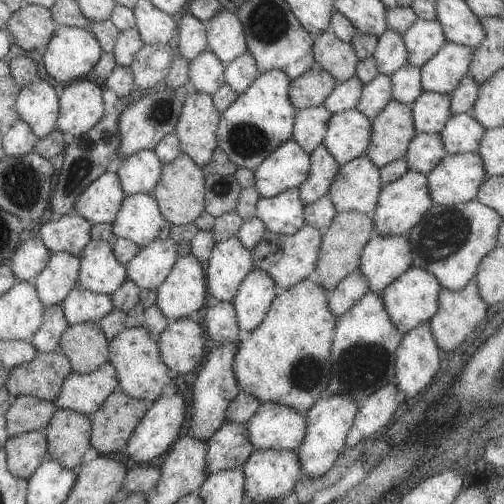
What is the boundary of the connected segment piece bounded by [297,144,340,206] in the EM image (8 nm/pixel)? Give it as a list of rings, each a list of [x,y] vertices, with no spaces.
[[[323,144],[316,146],[308,156],[310,165],[307,176],[297,187],[299,200],[303,206],[326,194],[340,167]]]

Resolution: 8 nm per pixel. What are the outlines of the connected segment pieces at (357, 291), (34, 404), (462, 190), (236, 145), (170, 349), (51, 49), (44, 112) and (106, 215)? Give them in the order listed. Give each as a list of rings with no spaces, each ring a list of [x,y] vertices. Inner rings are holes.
[[[355,269],[349,276],[345,276],[327,295],[327,308],[337,318],[347,312],[362,296],[369,292],[365,278]]]
[[[19,395],[5,409],[5,430],[8,437],[27,431],[43,431],[56,411],[51,401],[42,401],[31,395]]]
[[[475,152],[446,154],[427,173],[431,204],[453,206],[472,200],[485,178],[481,158]]]
[[[279,69],[257,75],[251,84],[219,115],[215,129],[216,144],[236,168],[254,171],[274,148],[292,138],[296,109],[288,98],[289,79]]]
[[[189,317],[169,321],[156,343],[161,362],[185,377],[195,372],[207,351],[201,326]]]
[[[63,25],[57,27],[43,50],[41,62],[45,72],[53,80],[53,83],[61,83],[63,85],[81,77],[85,78],[102,53],[95,37],[90,32],[87,32],[86,29]]]
[[[35,76],[20,88],[15,99],[15,110],[37,138],[43,138],[54,130],[58,113],[58,98],[53,84]]]
[[[105,171],[79,193],[72,207],[91,225],[111,224],[124,197],[116,173]]]

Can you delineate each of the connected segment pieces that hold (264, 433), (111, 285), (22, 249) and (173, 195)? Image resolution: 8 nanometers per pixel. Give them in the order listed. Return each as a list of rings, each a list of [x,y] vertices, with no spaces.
[[[265,402],[243,424],[254,450],[294,451],[305,436],[305,416],[283,404]]]
[[[90,239],[78,258],[76,285],[83,290],[110,295],[127,279],[124,265],[115,260],[110,244],[104,240]]]
[[[37,236],[27,240],[27,242],[19,242],[15,248],[9,266],[13,276],[18,281],[32,282],[33,277],[45,268],[50,252],[43,246],[41,240]]]
[[[181,152],[171,162],[162,165],[157,184],[150,194],[163,220],[170,225],[186,225],[194,222],[204,211],[204,175],[205,171]]]

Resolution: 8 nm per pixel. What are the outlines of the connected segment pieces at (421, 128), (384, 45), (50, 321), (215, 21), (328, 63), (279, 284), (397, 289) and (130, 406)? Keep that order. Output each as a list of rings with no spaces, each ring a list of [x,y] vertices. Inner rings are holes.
[[[422,91],[409,105],[411,120],[416,133],[438,134],[449,112],[450,94]]]
[[[385,30],[381,36],[378,36],[372,57],[378,72],[385,76],[399,70],[407,63],[407,50],[402,35],[393,30]]]
[[[60,305],[44,307],[40,327],[28,341],[38,353],[55,351],[58,348],[61,333],[68,325]]]
[[[219,10],[207,20],[205,51],[213,53],[223,64],[246,51],[246,40],[241,20],[236,12]]]
[[[325,31],[314,36],[311,54],[315,65],[329,72],[337,83],[354,76],[359,61],[349,43]]]
[[[304,224],[297,232],[290,235],[280,235],[269,231],[259,240],[259,244],[250,250],[253,256],[253,268],[265,272],[275,284],[277,290],[284,291],[286,288],[292,287],[315,268],[317,262],[317,253],[321,234],[313,226]]]
[[[409,266],[380,292],[383,308],[401,335],[428,321],[437,310],[441,284],[425,270]]]
[[[113,391],[89,417],[89,444],[98,454],[116,453],[126,444],[141,417],[145,414],[143,400],[129,398],[121,391]]]

